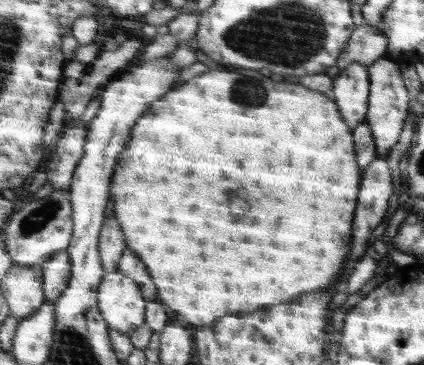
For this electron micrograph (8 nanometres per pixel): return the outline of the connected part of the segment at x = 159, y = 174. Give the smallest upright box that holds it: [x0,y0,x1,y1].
[112,68,362,330]

